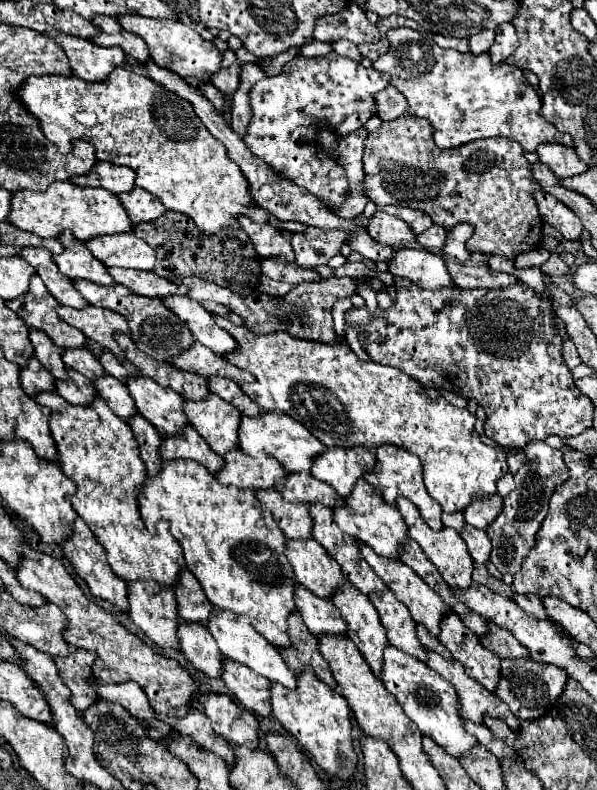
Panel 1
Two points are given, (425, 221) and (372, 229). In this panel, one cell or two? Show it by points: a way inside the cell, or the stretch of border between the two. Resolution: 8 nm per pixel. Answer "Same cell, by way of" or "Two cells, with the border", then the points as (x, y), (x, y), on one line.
Two cells, with the border (384, 208), (389, 214), (404, 220), (408, 224), (408, 229), (411, 229), (412, 233), (416, 234), (416, 236)

